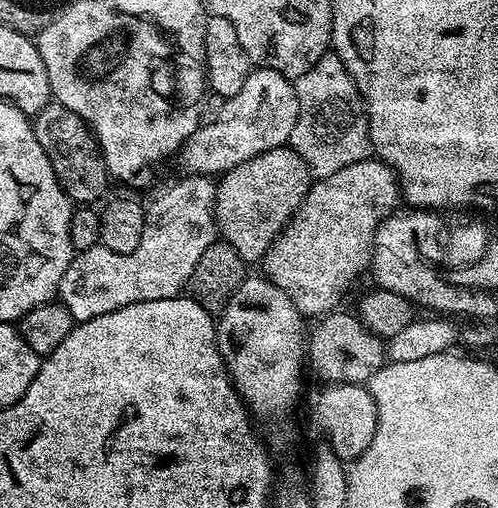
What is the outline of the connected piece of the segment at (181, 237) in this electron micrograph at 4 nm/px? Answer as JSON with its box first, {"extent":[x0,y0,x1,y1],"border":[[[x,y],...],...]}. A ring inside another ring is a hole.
{"extent":[57,174,217,322],"border":[[[194,174],[184,175],[184,180],[179,180],[172,186],[168,192],[163,192],[155,200],[155,205],[149,208],[147,212],[147,221],[145,222],[145,234],[141,234],[141,246],[137,246],[137,250],[133,250],[133,254],[113,254],[113,250],[109,250],[103,244],[94,244],[89,250],[84,252],[75,252],[69,262],[69,270],[65,270],[65,278],[61,278],[59,290],[57,293],[58,303],[67,307],[72,321],[82,322],[92,320],[93,318],[101,318],[101,314],[113,314],[113,310],[121,310],[125,306],[133,306],[137,302],[153,302],[161,298],[173,298],[180,295],[188,287],[190,276],[196,269],[197,262],[201,259],[201,254],[217,239],[217,229],[215,226],[215,185],[216,181],[209,176],[197,176]]]}

